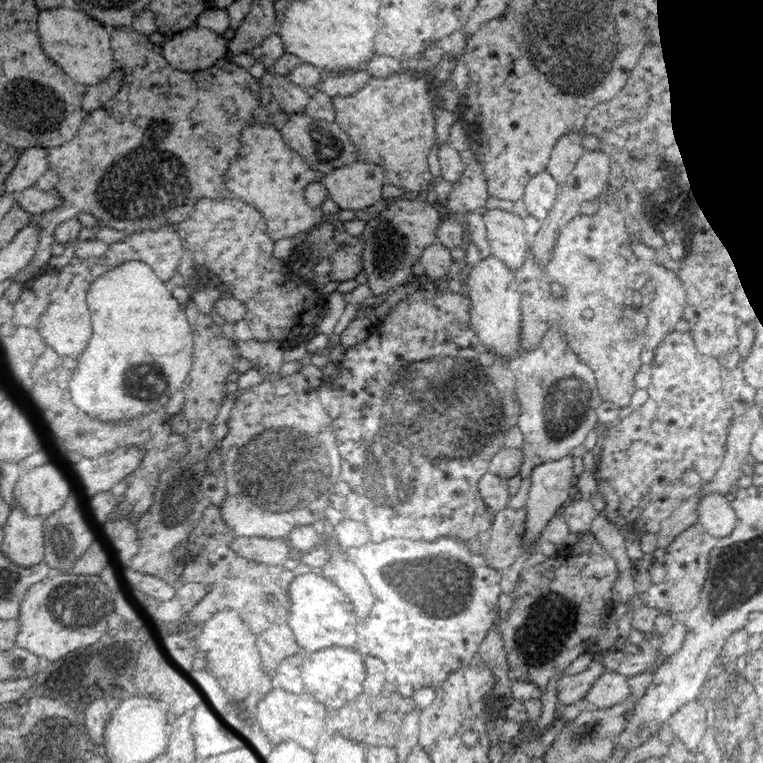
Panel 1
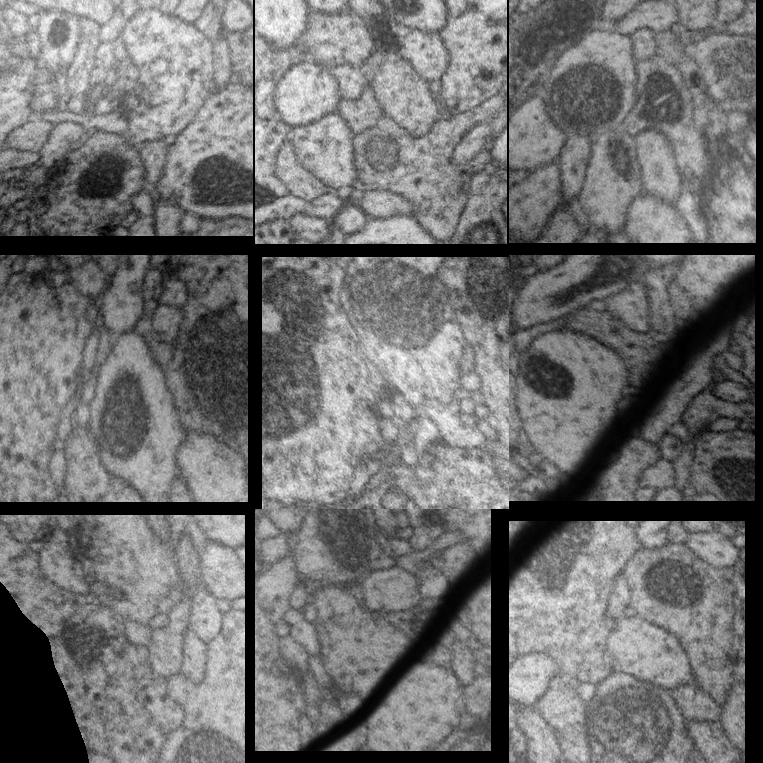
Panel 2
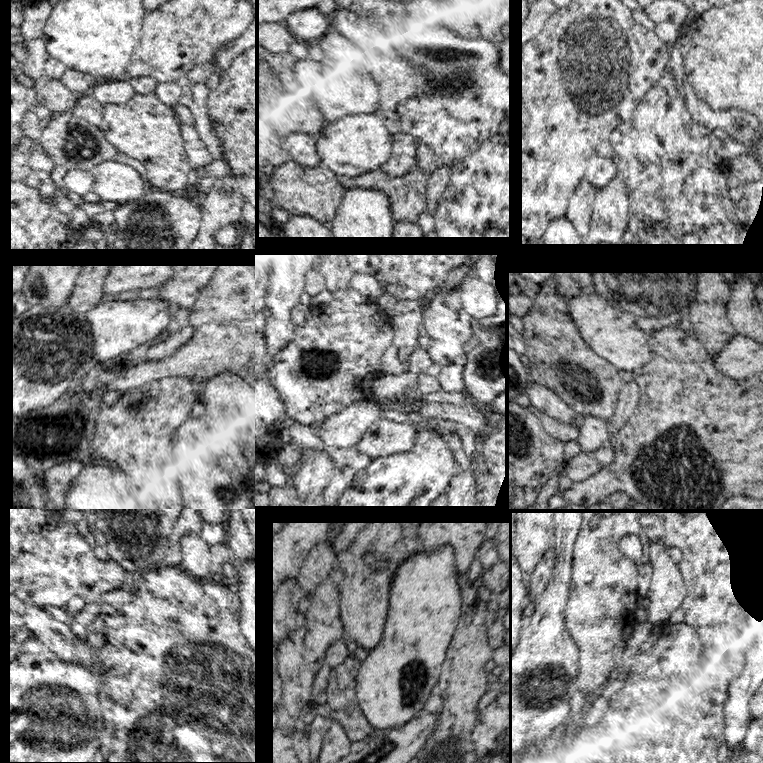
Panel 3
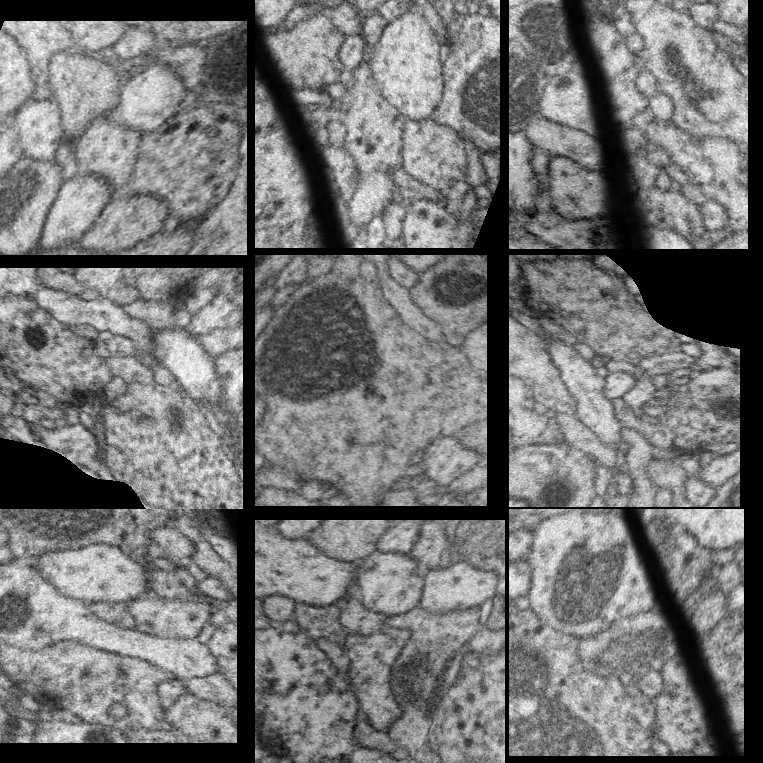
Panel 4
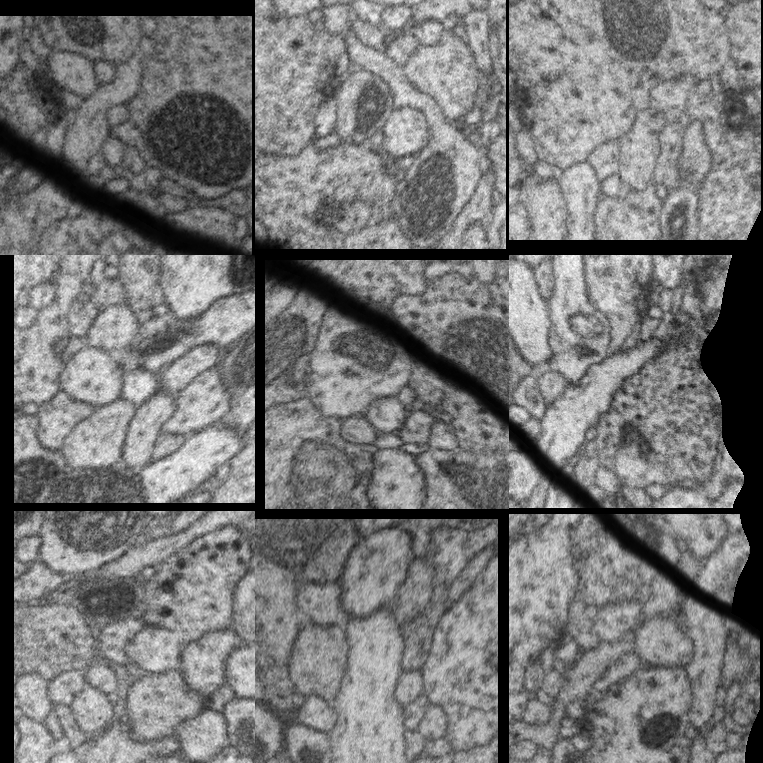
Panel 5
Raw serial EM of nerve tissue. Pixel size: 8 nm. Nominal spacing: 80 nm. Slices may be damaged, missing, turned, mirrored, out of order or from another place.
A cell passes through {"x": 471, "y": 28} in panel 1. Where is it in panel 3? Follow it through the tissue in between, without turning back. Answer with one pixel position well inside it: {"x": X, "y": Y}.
{"x": 540, "y": 12}

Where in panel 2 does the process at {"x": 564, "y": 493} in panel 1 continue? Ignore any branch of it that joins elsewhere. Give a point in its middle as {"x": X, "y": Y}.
{"x": 121, "y": 304}

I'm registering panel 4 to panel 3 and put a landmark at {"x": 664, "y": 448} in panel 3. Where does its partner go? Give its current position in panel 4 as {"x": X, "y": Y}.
{"x": 357, "y": 337}

